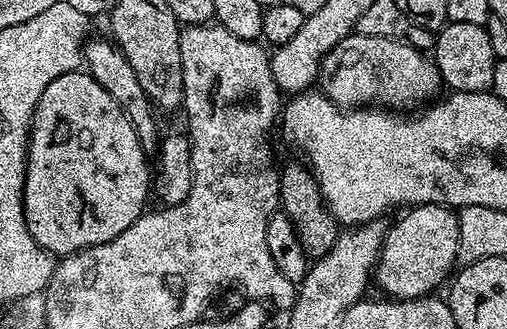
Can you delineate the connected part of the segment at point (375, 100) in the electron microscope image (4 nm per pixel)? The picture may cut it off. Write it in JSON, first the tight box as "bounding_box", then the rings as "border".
{"bounding_box":[318,33,442,109],"border":[[[353,33],[326,53],[318,87],[341,109],[364,109],[369,105],[376,109],[408,109],[404,107],[419,108],[435,100],[441,94],[442,80],[435,62],[404,40]]]}

